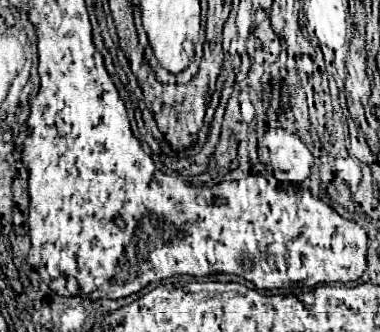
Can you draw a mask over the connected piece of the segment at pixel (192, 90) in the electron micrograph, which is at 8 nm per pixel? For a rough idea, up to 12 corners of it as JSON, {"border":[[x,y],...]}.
{"border":[[207,70],[163,84],[151,104],[173,150],[197,140],[211,100]]}

